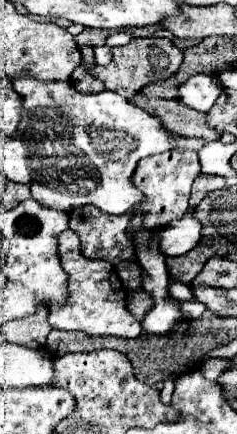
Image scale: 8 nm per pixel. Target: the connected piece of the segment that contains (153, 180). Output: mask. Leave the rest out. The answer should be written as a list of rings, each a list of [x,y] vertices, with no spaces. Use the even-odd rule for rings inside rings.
[[[185,150],[185,152],[163,152],[149,156],[139,162],[135,174],[133,174],[133,184],[143,192],[144,201],[141,205],[141,214],[143,214],[143,224],[141,228],[145,230],[159,230],[155,224],[167,224],[161,220],[165,216],[163,211],[172,211],[176,214],[176,219],[182,218],[189,208],[189,198],[193,180],[201,174],[201,164],[197,158],[197,152]],[[157,216],[157,218],[151,218]]]

